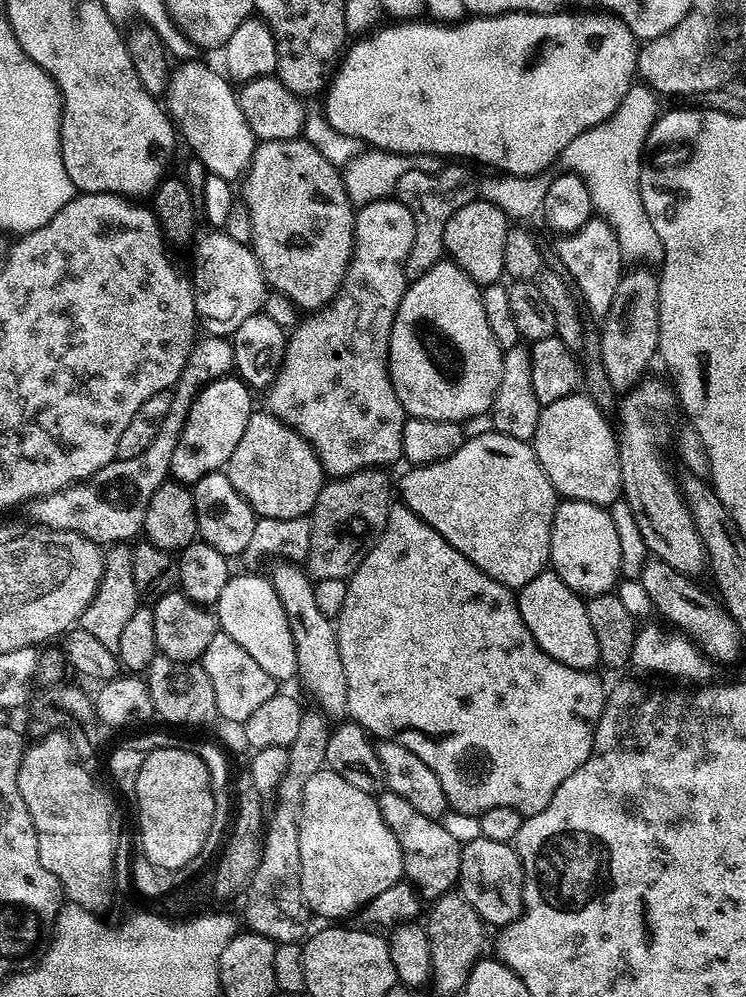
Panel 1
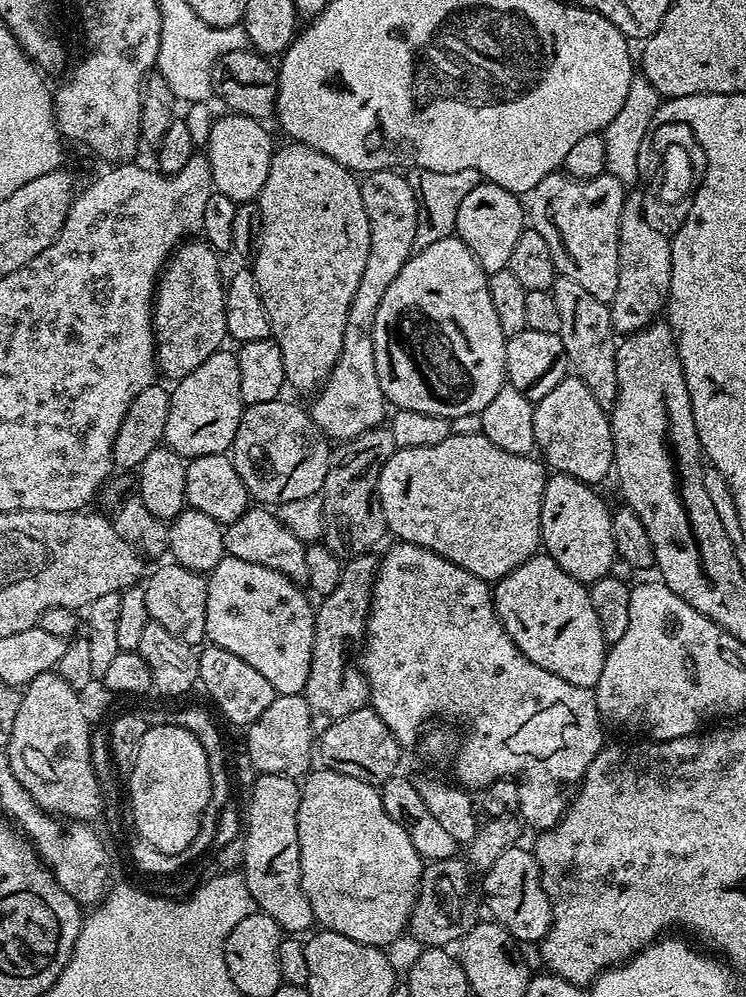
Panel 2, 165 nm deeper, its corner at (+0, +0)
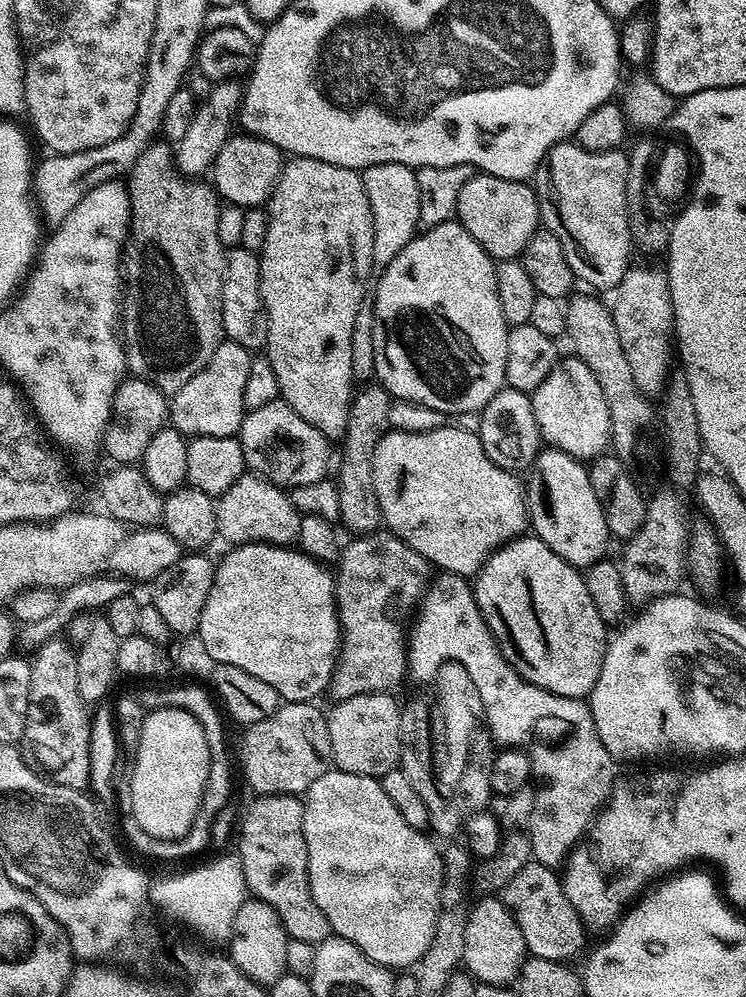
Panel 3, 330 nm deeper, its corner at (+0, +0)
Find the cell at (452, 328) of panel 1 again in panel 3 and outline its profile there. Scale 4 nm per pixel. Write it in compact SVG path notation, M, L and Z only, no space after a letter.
M449 222L446 224L439 224L433 228L421 231L415 236L412 241L406 245L402 250L402 254L398 254L398 258L394 258L394 262L390 262L379 273L378 279L374 284L374 315L376 317L376 325L374 326L374 366L376 371L374 373L375 379L385 388L388 395L398 400L409 400L415 404L421 404L422 406L430 406L430 410L438 410L445 414L459 414L462 412L474 412L479 413L481 408L484 408L490 402L490 398L494 398L494 394L498 394L500 389L505 387L506 381L504 375L506 374L506 338L508 337L508 329L510 327L504 321L504 315L502 314L502 305L498 303L498 286L496 285L496 264L491 256L485 250L480 243L478 243L469 232L462 227L458 222Z

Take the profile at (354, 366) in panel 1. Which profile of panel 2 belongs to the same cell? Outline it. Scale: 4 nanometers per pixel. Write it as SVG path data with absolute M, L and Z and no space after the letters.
M400 170L369 172L360 180L362 206L370 222L370 254L366 270L354 302L348 311L346 334L338 362L322 387L311 397L310 415L321 432L332 442L350 442L370 430L381 427L390 412L390 405L378 382L378 366L374 366L374 320L386 290L414 254L418 230L418 202L407 175Z

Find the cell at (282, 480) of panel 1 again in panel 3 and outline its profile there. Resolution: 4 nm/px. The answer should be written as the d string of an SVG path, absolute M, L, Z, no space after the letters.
M277 399L274 402L266 402L266 406L258 406L253 412L245 411L244 421L238 433L238 439L242 446L245 465L255 475L264 477L271 484L279 488L291 490L298 486L310 486L310 482L318 482L329 475L328 472L328 448L330 442L306 418L294 414L294 410L285 400Z

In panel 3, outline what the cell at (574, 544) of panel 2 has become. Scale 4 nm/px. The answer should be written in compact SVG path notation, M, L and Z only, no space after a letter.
M549 447L536 457L534 472L540 475L540 484L544 487L544 492L536 488L526 496L530 528L535 536L577 570L587 570L591 564L605 559L610 533L604 506L598 502L594 486L590 486L587 467L570 454Z

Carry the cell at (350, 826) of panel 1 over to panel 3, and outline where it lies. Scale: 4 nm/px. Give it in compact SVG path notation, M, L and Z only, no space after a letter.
M326 771L308 787L303 802L310 894L314 894L318 910L326 914L333 933L346 938L346 942L354 942L366 958L383 968L408 970L419 965L434 938L440 910L444 880L441 849L436 849L421 829L410 826L410 822L398 814L398 806L390 802L377 777Z

